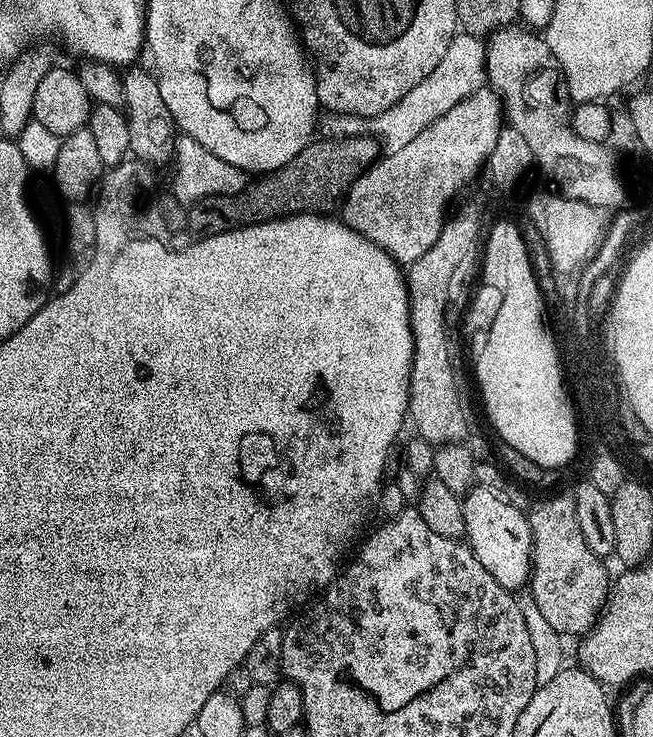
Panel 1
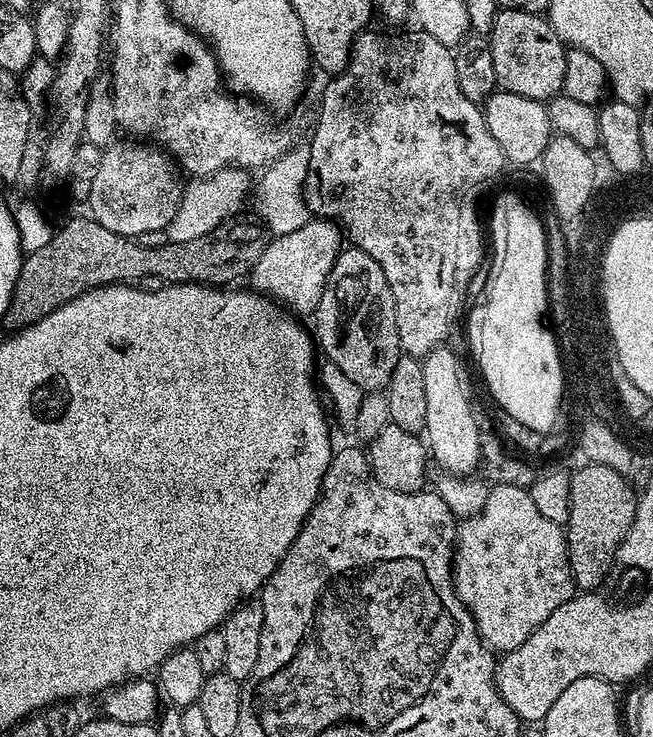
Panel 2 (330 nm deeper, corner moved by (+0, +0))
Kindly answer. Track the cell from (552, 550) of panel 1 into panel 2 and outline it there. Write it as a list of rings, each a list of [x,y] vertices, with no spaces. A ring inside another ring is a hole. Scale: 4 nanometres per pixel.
[[[518,486],[489,487],[486,504],[474,517],[465,519],[459,525],[456,537],[456,554],[454,557],[454,583],[458,598],[470,610],[480,631],[484,643],[493,653],[513,652],[558,606],[572,599],[577,591],[572,581],[570,558],[568,557],[568,538],[561,525],[550,522],[534,506],[528,489]]]

